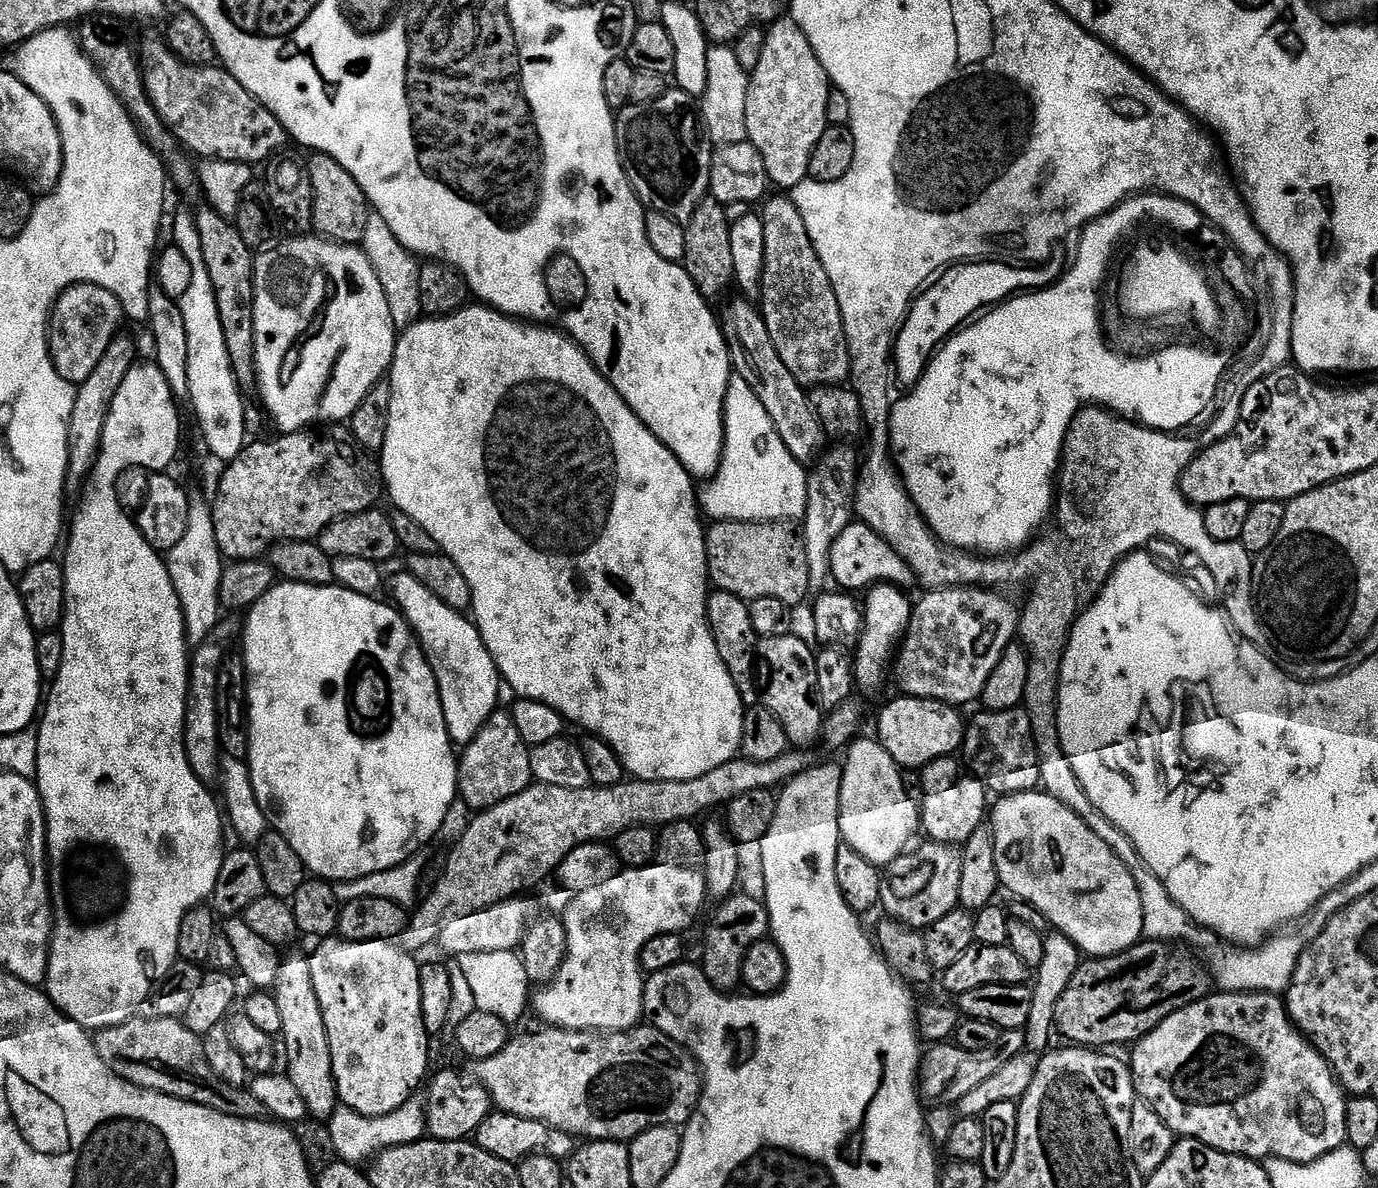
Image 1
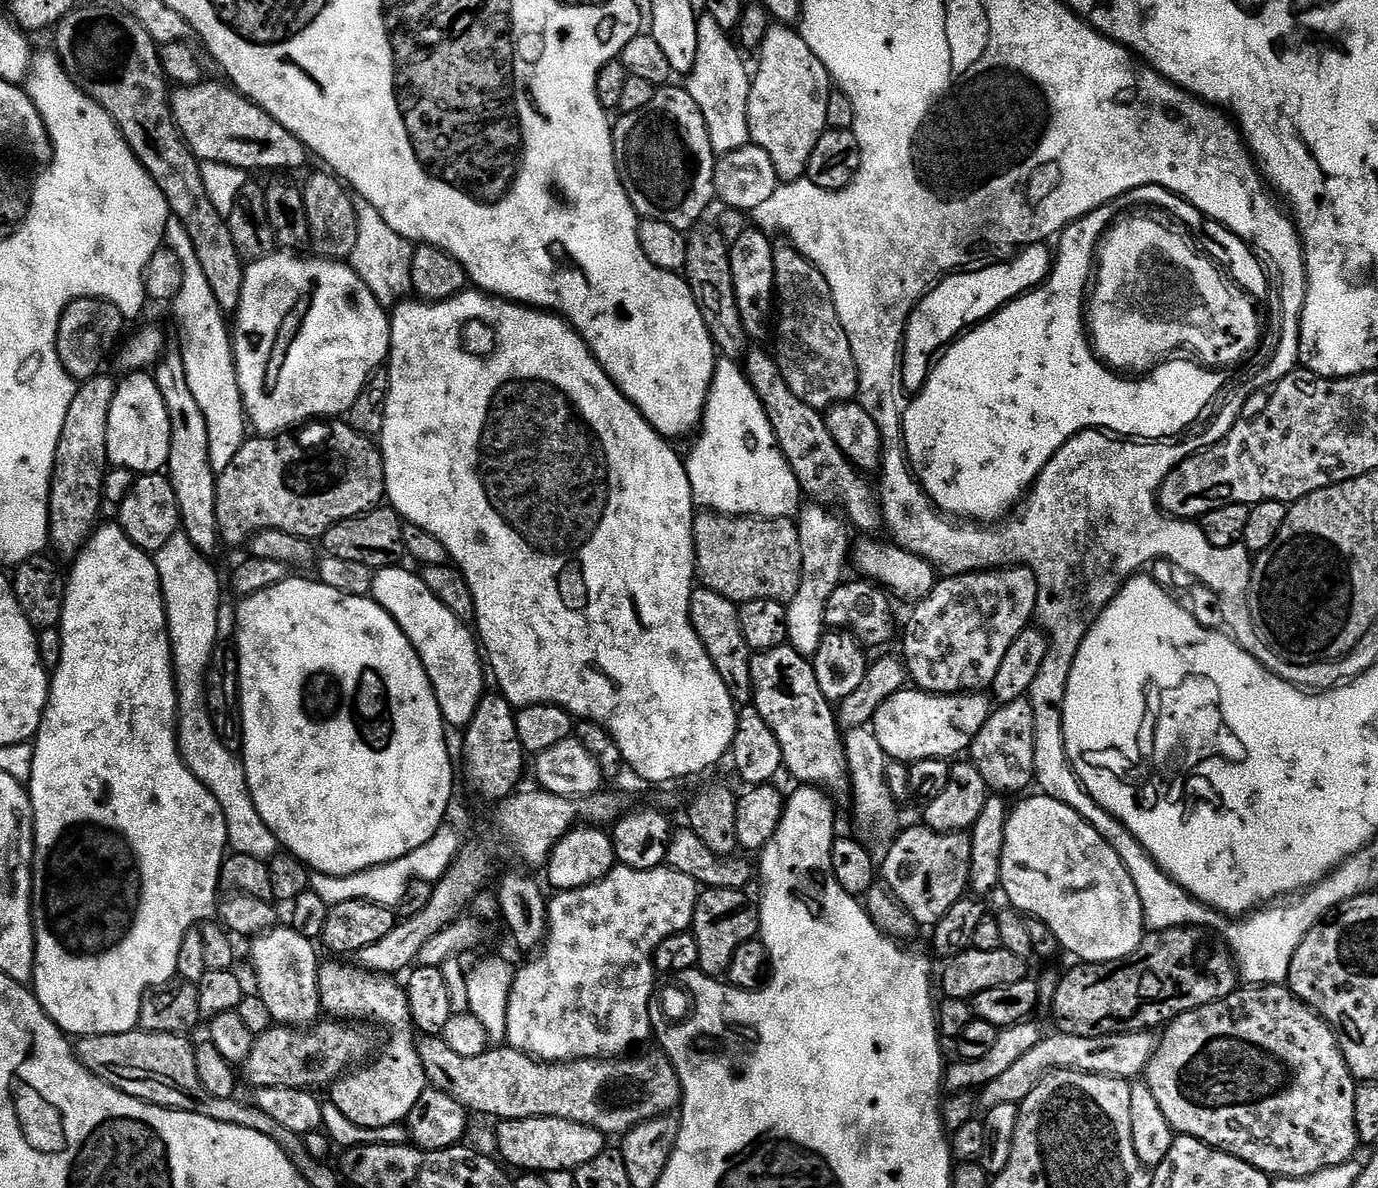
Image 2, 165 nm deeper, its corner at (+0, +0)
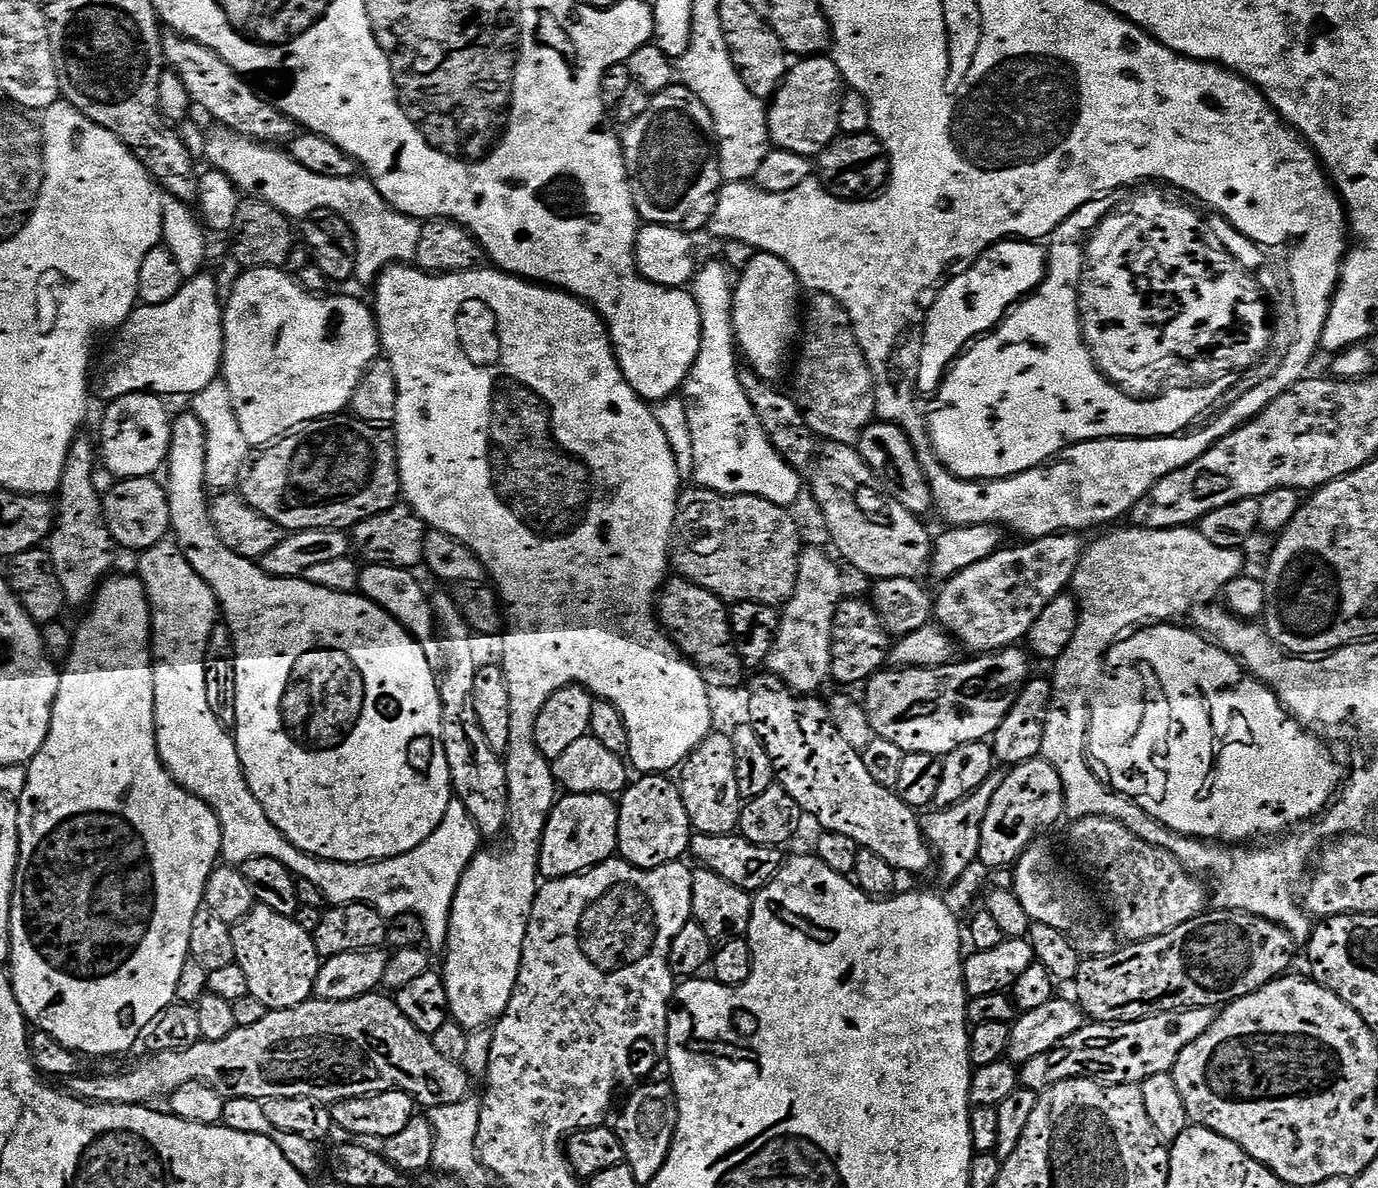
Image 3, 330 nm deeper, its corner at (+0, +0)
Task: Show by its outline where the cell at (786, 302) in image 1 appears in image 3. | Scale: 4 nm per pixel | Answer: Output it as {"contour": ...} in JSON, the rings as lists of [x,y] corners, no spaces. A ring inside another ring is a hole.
{"contour":[[[816,294],[811,298],[813,300],[809,304],[807,301],[802,316],[802,339],[798,344],[800,361],[796,364],[796,377],[792,380],[790,392],[813,436],[824,442],[854,446],[859,442],[862,430],[866,430],[866,426],[877,419],[876,383],[872,381],[872,371],[862,354],[862,346],[858,346],[858,338],[844,307],[833,296]]]}

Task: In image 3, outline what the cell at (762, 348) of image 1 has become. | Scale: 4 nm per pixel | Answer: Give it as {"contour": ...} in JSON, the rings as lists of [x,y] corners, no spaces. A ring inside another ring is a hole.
{"contour":[[[824,442],[811,465],[812,496],[828,527],[828,536],[840,551],[845,565],[853,564],[873,581],[886,578],[920,578],[932,559],[933,537],[924,529],[925,521],[884,489],[851,444]]]}

